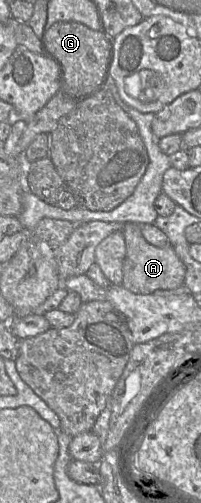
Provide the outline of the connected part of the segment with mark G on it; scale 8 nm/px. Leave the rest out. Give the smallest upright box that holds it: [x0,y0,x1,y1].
[43,22,112,101]

